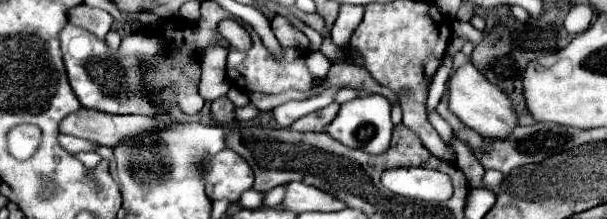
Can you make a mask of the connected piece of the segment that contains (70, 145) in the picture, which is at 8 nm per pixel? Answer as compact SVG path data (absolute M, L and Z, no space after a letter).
M60 135L58 141L60 141L60 145L62 145L66 151L70 151L70 153L96 151L96 147L98 147L98 143L90 143L90 141L86 141L86 139L78 139L78 137L74 139L72 135Z

